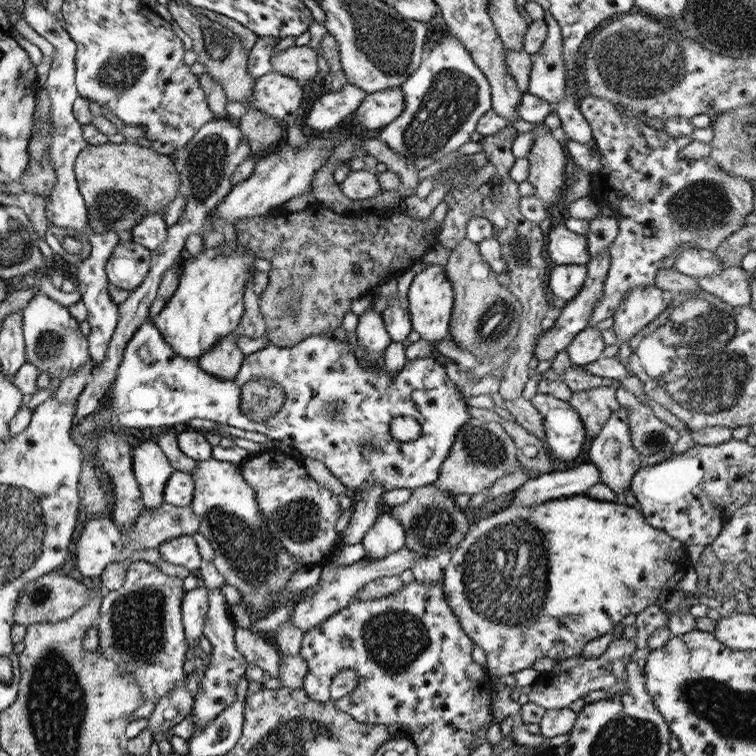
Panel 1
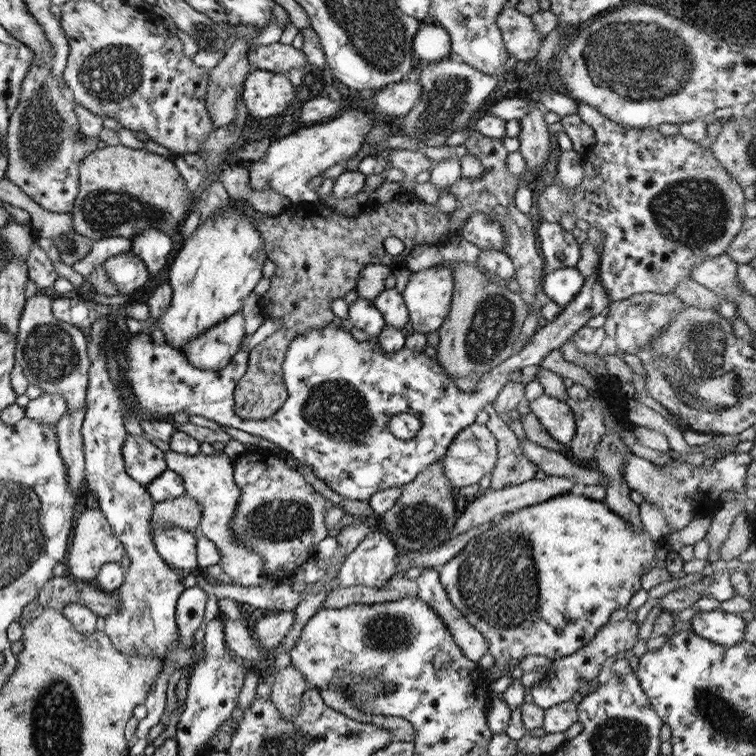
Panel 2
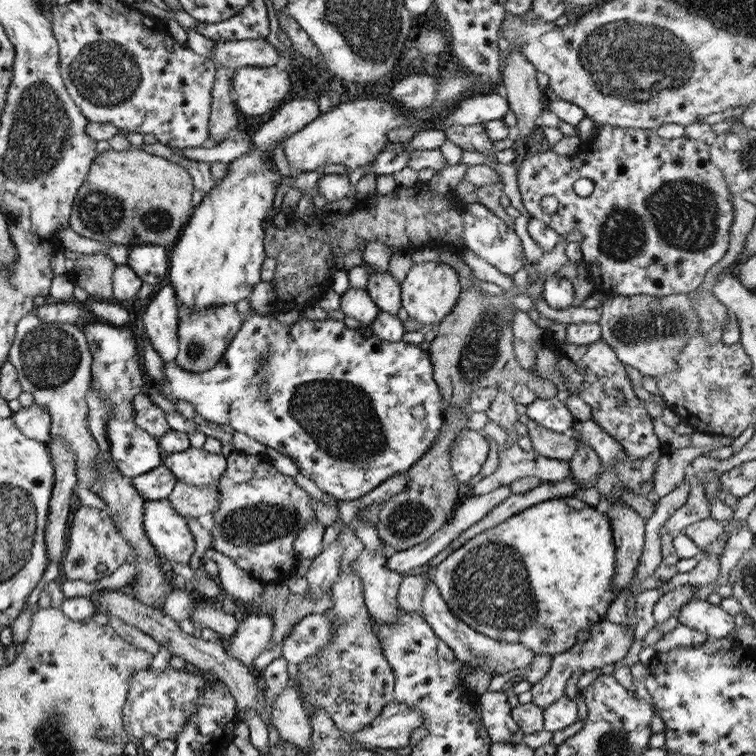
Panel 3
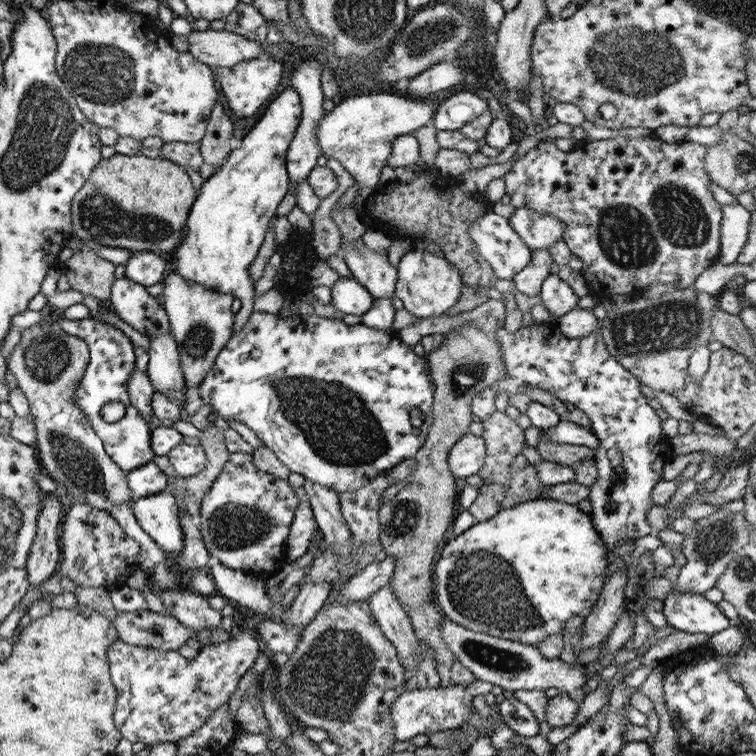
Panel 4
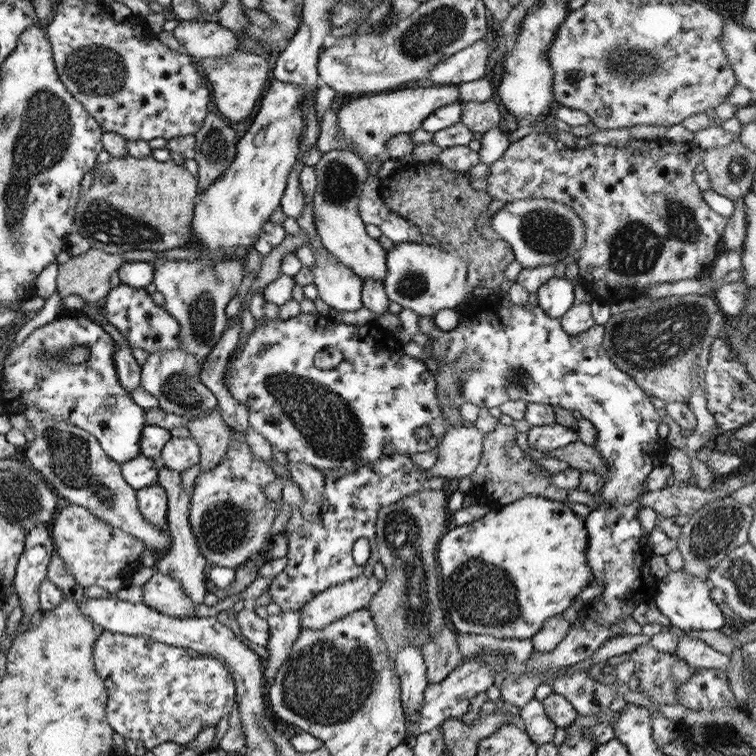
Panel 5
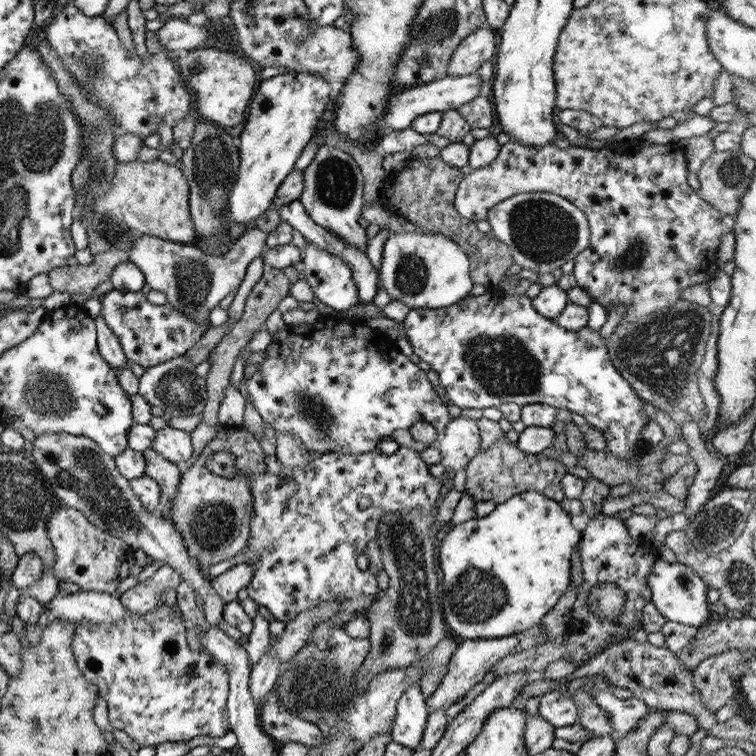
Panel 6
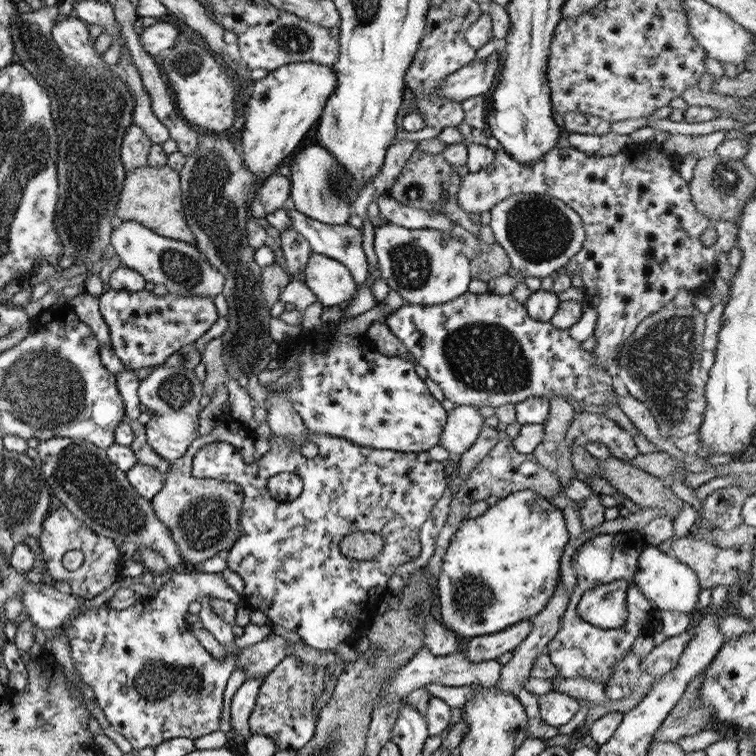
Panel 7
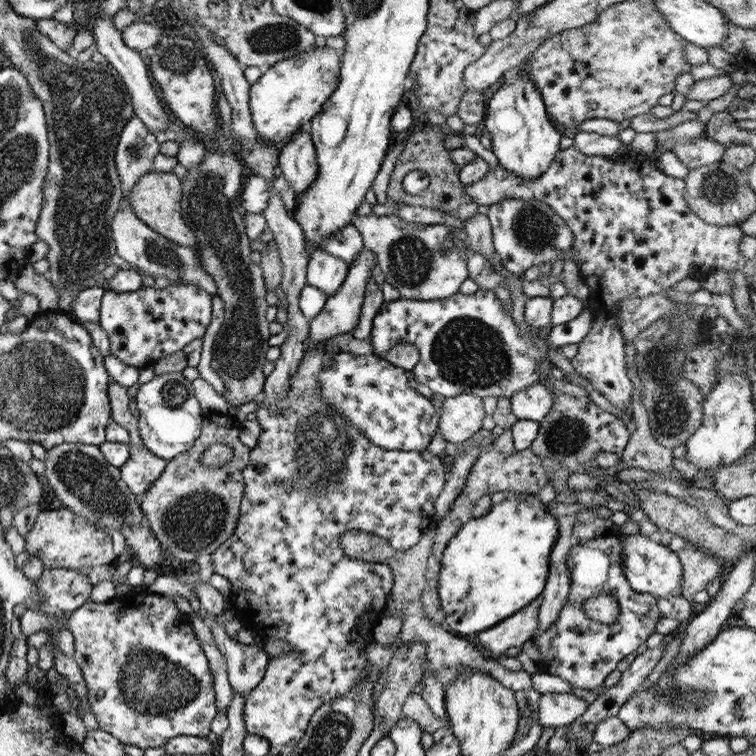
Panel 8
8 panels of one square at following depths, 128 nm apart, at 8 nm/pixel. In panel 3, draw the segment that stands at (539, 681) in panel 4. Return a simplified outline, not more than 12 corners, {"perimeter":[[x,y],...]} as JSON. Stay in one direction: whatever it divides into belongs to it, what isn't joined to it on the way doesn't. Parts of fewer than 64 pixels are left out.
{"perimeter":[[426,576],[422,616],[469,667],[529,671],[534,652],[461,622]]}

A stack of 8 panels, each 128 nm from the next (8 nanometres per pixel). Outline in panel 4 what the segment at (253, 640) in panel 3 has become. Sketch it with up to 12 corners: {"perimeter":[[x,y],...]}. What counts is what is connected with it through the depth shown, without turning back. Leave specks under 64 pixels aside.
{"perimeter":[[252,623],[177,650],[106,648],[114,727],[177,743],[235,692],[263,650]]}

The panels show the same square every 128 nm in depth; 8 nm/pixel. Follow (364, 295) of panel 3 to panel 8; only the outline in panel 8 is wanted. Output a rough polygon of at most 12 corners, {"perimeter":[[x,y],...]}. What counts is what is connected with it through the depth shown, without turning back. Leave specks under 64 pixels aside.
{"perimeter":[[317,249],[306,264],[306,284],[331,296],[348,264]]}

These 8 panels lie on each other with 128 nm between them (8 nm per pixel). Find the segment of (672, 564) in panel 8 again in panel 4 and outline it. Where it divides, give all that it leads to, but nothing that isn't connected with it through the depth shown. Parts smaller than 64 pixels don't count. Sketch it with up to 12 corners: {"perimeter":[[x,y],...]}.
{"perimeter":[[669,592],[667,624],[713,635],[729,619],[702,594]]}

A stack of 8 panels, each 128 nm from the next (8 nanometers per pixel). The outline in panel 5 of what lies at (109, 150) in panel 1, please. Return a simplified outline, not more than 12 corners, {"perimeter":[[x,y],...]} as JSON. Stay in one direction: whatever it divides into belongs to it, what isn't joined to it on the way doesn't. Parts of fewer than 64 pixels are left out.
{"perimeter":[[110,157],[76,200],[92,248],[192,240],[197,181],[172,160]]}

